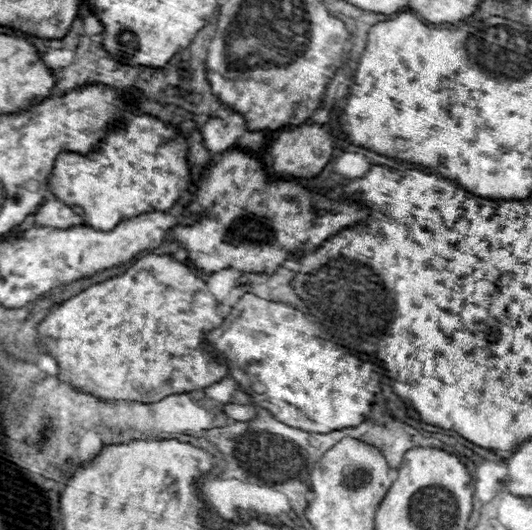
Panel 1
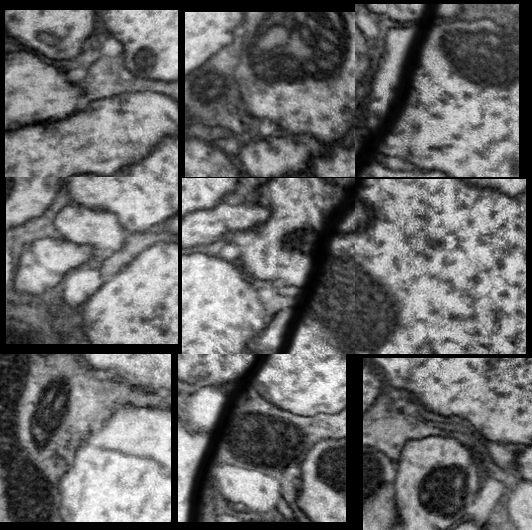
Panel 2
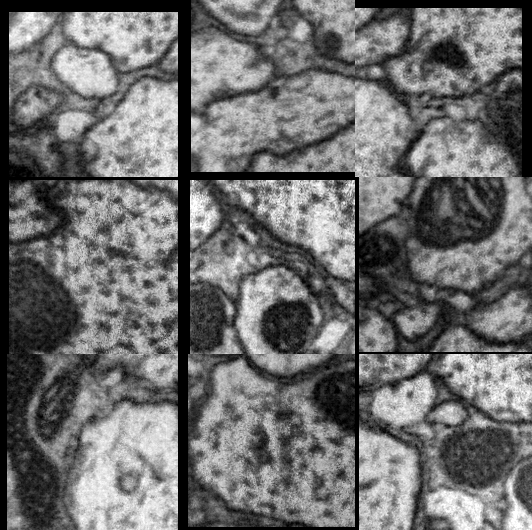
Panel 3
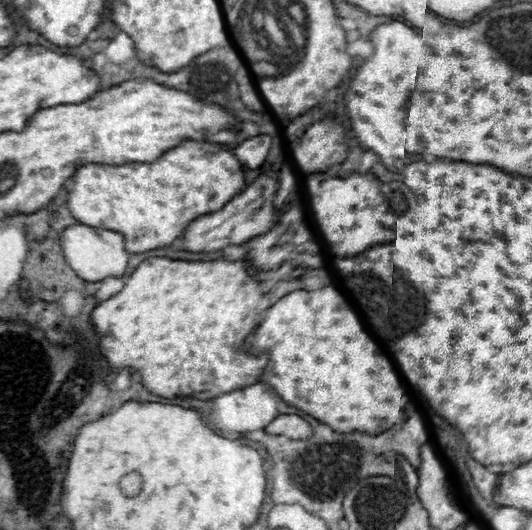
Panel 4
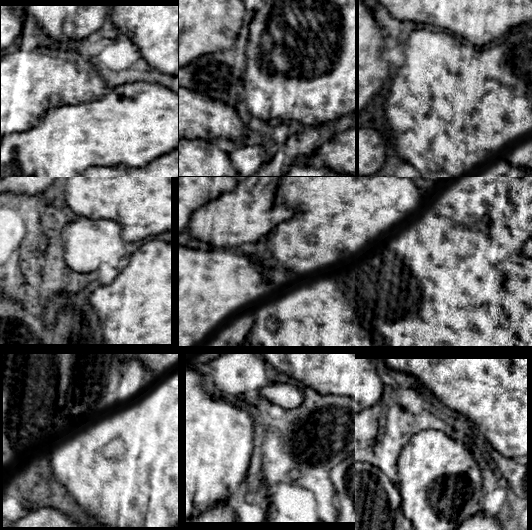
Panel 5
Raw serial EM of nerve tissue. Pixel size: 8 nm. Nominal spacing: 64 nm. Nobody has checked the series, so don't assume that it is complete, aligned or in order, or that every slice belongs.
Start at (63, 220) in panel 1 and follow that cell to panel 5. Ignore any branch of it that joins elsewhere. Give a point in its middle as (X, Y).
(87, 243)

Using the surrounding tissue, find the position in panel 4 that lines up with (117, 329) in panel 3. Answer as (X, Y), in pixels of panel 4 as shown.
(466, 314)

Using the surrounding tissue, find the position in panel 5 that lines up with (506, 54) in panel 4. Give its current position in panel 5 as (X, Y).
(522, 78)

